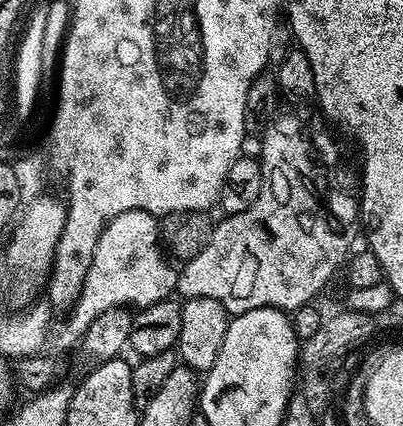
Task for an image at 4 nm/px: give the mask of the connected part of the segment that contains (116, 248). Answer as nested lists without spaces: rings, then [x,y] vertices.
[[[126,211],[110,219],[91,253],[83,292],[64,318],[68,319],[59,327],[60,345],[78,344],[89,325],[93,325],[93,321],[109,309],[142,309],[162,299],[172,298],[177,287],[177,271],[163,260],[163,255],[161,223],[156,216],[148,211]]]

